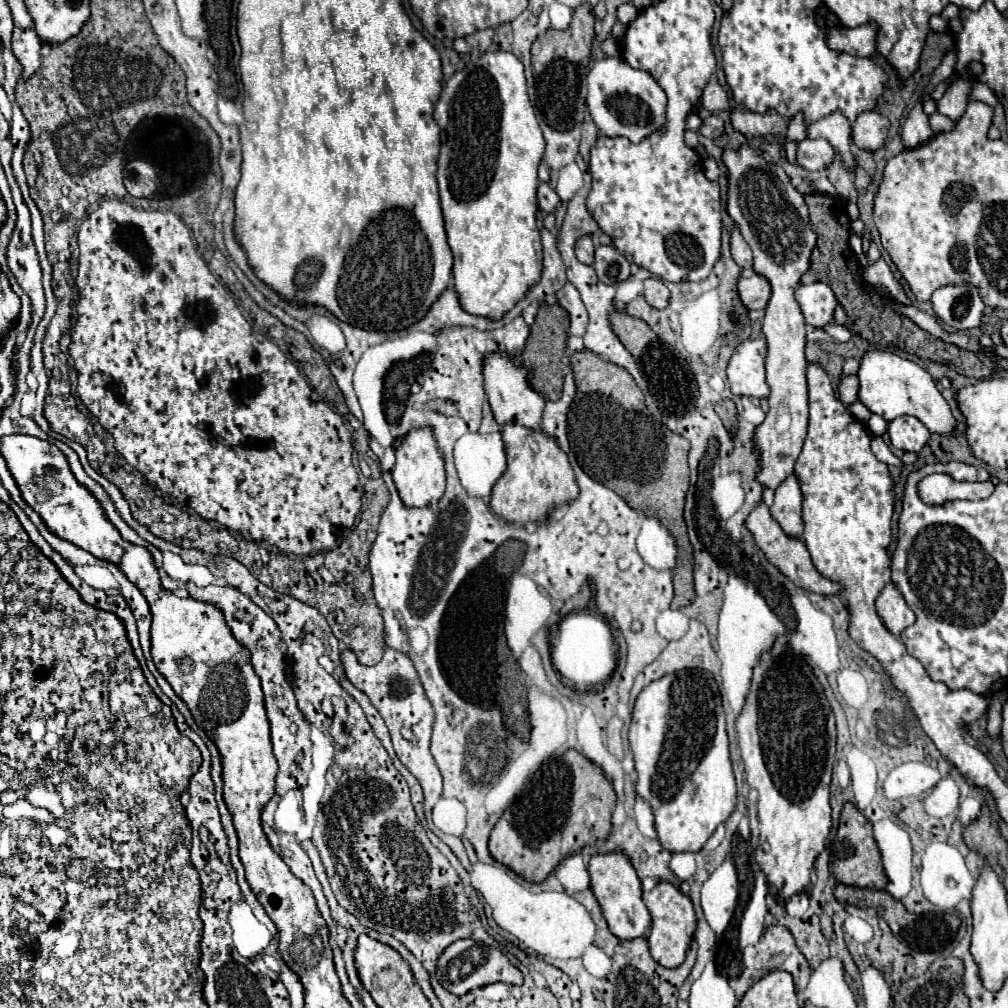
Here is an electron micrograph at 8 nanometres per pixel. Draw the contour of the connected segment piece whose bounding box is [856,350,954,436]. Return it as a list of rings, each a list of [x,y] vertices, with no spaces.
[[[866,350],[860,360],[858,368],[858,380],[860,380],[860,390],[858,390],[858,400],[872,412],[882,416],[886,422],[892,422],[898,416],[910,414],[918,418],[930,432],[936,434],[946,434],[950,436],[954,430],[954,416],[948,412],[948,418],[952,418],[952,426],[944,430],[944,406],[948,402],[936,388],[936,382],[932,376],[920,368],[916,362],[910,362],[906,358],[900,358],[894,352],[888,350]]]

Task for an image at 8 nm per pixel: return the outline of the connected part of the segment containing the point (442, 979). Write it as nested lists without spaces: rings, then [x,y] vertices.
[[[470,938],[452,942],[438,958],[436,962],[436,980],[442,984],[444,990],[452,992],[454,996],[462,996],[472,988],[480,988],[492,982],[506,982],[506,984],[522,984],[522,972],[516,970],[508,958],[494,948],[488,948],[480,942],[474,942]]]

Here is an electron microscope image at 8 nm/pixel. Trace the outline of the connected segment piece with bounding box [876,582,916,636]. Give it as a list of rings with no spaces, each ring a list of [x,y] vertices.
[[[892,582],[880,592],[880,596],[876,598],[876,612],[882,618],[884,626],[894,634],[900,636],[904,628],[908,628],[910,624],[914,624],[916,616],[910,610],[910,606],[904,602],[904,598],[900,596],[900,592],[892,586]]]

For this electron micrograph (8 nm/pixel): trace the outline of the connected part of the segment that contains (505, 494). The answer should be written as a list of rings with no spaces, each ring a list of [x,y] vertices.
[[[508,424],[502,428],[502,442],[508,456],[508,468],[492,490],[490,508],[496,516],[522,526],[528,522],[546,522],[554,506],[566,504],[578,496],[576,478],[566,454],[542,430]]]

